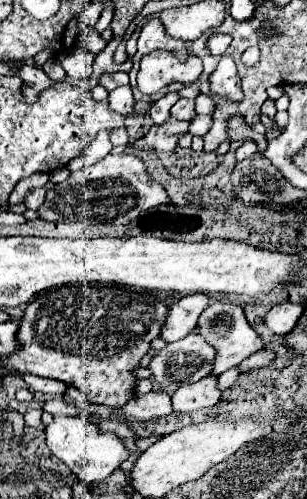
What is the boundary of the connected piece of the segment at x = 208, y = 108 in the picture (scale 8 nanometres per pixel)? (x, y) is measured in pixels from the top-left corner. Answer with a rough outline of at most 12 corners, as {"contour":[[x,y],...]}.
{"contour":[[205,94],[195,99],[195,111],[201,115],[212,115],[215,104]]}

